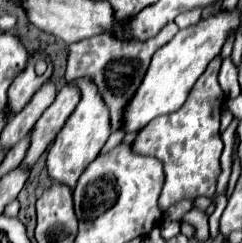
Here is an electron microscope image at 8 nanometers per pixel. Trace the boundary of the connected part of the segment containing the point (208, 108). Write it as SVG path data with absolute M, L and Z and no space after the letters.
M219 56L207 66L207 70L193 84L185 104L167 116L151 120L135 138L133 150L137 154L155 156L163 162L165 186L159 196L159 208L165 212L169 206L183 198L211 198L215 194L215 184L221 174L219 156L223 152L223 140L219 134L219 112L225 100L223 90L217 82L221 60Z

